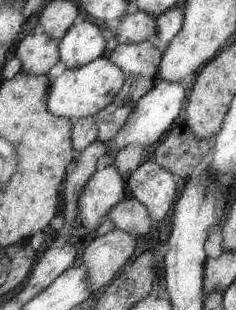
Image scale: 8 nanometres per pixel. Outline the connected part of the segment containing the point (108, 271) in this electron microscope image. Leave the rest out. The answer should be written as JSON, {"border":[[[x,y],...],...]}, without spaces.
{"border":[[[119,230],[96,237],[89,243],[79,262],[87,268],[91,289],[97,291],[119,275],[119,269],[135,253],[135,243],[137,237]]]}

